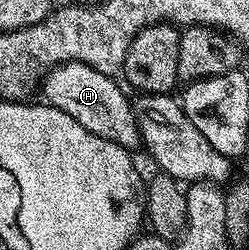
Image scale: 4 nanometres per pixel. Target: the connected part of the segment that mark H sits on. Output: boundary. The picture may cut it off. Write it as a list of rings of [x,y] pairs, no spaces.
[[[71,61],[49,71],[42,82],[43,100],[58,111],[66,111],[74,123],[82,123],[86,131],[102,139],[110,139],[129,151],[142,145],[140,122],[136,119],[133,102],[120,90],[121,82],[115,76],[98,71],[86,63]]]

